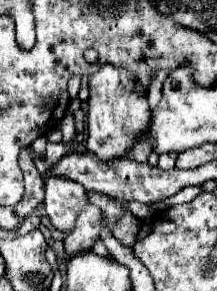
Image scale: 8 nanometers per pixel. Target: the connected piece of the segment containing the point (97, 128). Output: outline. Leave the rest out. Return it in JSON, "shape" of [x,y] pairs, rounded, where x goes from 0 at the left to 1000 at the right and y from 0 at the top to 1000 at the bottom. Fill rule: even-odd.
{"shape":[[[479,220],[433,261],[415,261],[415,344],[396,351],[406,481],[396,509],[461,550],[544,550],[691,447],[691,371],[664,316],[608,282],[608,254],[571,234]]]}

